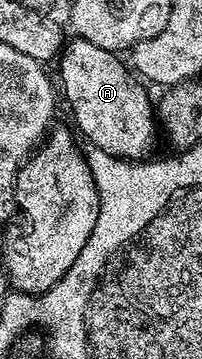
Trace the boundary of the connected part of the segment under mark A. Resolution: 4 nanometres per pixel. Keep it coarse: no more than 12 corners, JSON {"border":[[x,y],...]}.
{"border":[[85,38],[60,55],[89,146],[141,160],[159,123],[146,83]]}

